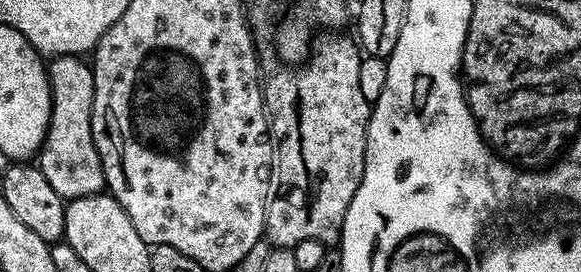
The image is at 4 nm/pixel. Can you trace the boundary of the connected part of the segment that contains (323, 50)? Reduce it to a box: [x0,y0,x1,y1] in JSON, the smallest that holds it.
[264,33,372,249]

